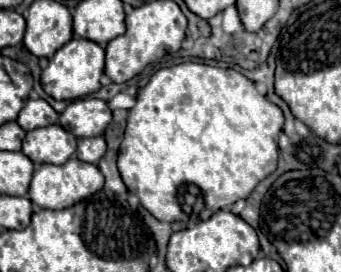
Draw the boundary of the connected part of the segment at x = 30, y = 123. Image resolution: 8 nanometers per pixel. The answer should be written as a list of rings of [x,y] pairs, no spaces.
[[[30,99],[20,111],[16,121],[24,131],[32,131],[38,127],[48,127],[52,123],[58,123],[58,113],[44,99],[34,99],[34,101]]]

